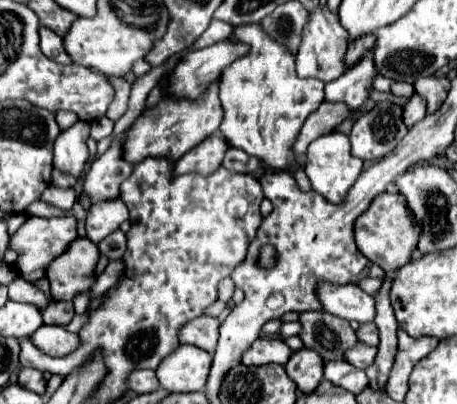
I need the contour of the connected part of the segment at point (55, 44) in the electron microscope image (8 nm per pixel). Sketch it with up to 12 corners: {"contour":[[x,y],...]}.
{"contour":[[39,28],[41,50],[47,58],[71,58],[65,54],[61,36]]}

